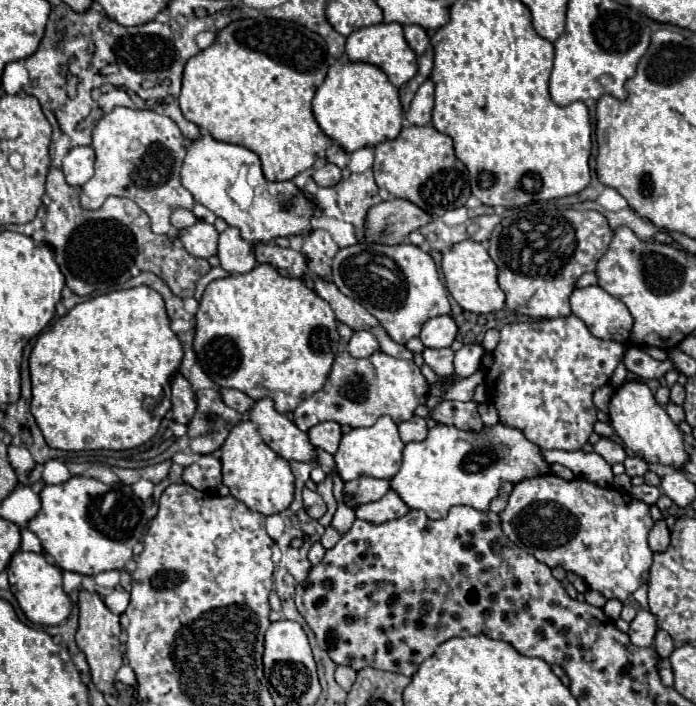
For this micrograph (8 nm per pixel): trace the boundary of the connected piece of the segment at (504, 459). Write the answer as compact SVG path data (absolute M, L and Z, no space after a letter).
M438 424L428 430L424 442L406 444L402 466L390 480L390 488L410 510L422 510L430 520L438 520L458 504L484 512L504 482L522 482L548 472L550 466L540 456L540 448L516 428L496 424L476 434Z

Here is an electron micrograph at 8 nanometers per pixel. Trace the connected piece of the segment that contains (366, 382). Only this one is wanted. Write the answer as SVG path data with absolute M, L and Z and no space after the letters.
M342 350L334 358L324 388L306 398L294 410L294 424L302 432L308 432L312 426L326 420L360 428L372 426L384 414L388 414L396 424L400 424L404 420L410 420L420 404L426 404L428 392L430 384L412 360L398 360L384 352L376 352L370 358L358 360L352 358L346 350Z

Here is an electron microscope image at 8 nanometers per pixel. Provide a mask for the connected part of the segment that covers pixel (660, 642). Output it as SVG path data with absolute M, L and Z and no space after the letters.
M658 630L656 638L654 638L654 648L660 656L670 656L670 652L674 650L674 640L670 638L670 634L666 630Z

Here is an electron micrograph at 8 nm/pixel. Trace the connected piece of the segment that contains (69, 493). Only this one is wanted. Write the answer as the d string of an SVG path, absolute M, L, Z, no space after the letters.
M72 476L64 484L44 486L40 500L42 508L30 520L28 530L40 538L44 552L50 554L62 570L96 576L106 570L122 570L126 562L132 560L132 550L144 532L144 504L134 496L130 486Z

